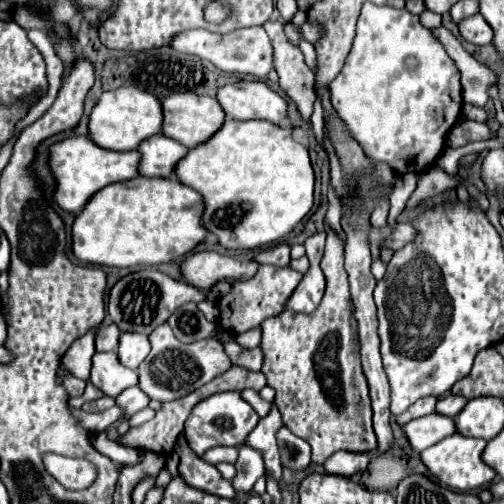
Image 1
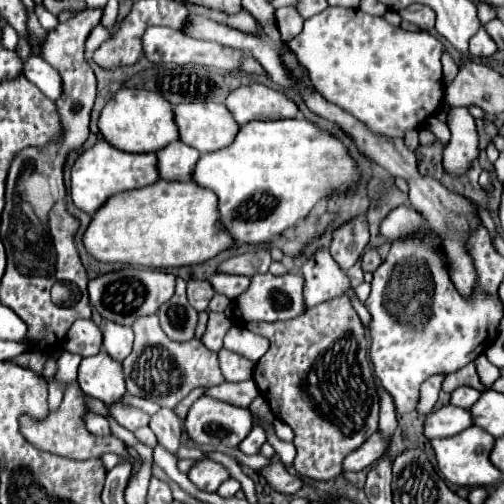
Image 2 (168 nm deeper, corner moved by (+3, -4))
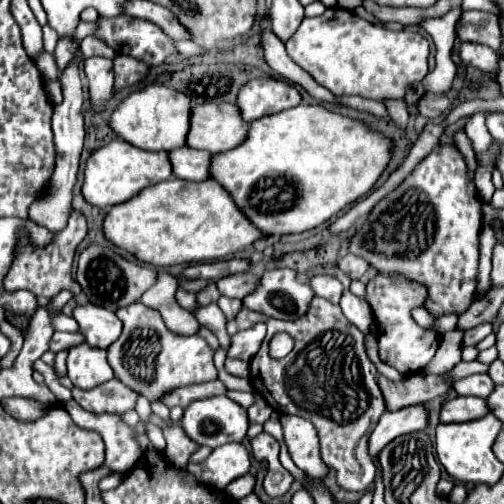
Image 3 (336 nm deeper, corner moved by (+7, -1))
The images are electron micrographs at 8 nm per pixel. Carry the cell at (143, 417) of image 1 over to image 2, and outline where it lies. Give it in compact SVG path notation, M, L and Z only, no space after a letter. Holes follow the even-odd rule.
M119 401L107 405L107 415L111 419L115 419L121 427L129 429L129 431L135 431L137 427L143 427L149 423L149 415L137 407L127 407L127 405L121 405Z

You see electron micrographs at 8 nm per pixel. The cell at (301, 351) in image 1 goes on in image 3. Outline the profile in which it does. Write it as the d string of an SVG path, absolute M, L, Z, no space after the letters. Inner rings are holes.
M313 298L311 308L305 312L305 316L301 316L297 320L275 320L275 318L269 318L269 316L243 308L237 314L237 318L227 324L227 332L241 332L243 326L255 326L257 322L267 324L267 338L265 338L261 350L251 360L249 380L251 380L253 390L259 392L275 412L301 416L301 418L309 420L315 426L319 440L321 440L321 460L325 462L327 468L335 470L337 484L349 492L365 490L373 482L373 476L375 476L375 464L369 458L367 440L369 440L369 434L373 432L373 426L377 426L379 416L385 412L385 406L383 406L385 402L383 402L381 390L377 386L377 370L365 354L361 330L357 330L357 326L353 326L353 322L349 322L345 318L341 306L331 304L323 298ZM279 332L289 334L295 340L295 346L285 358L277 360L277 358L269 356L269 342Z

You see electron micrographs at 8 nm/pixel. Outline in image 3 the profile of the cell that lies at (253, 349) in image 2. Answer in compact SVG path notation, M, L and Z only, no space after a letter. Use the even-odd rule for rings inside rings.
M259 322L257 326L249 330L241 330L231 336L231 346L227 350L227 358L239 358L239 360L251 360L265 338L265 324Z

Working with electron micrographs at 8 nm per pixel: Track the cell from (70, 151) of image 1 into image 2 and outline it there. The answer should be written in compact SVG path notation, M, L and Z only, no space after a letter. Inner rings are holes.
M99 141L95 147L87 149L73 165L73 173L71 173L71 197L77 209L85 211L85 213L95 213L109 197L121 193L121 191L129 191L129 189L137 189L137 187L145 187L151 185L159 179L159 171L157 171L157 155L155 153L127 153L127 151L119 151L113 145L109 145L107 141Z

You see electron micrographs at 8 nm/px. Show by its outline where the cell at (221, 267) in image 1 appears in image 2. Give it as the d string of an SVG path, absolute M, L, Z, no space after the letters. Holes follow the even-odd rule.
M215 273L209 277L213 289L229 299L237 299L243 291L247 291L249 287L249 277L243 275L227 275L227 273Z

